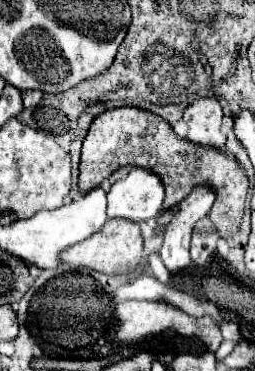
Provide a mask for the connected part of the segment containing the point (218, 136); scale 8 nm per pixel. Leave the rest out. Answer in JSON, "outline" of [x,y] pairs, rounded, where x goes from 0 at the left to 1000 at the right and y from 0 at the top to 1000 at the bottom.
{"outline":[[[773,264],[718,307],[733,334],[733,377],[780,394],[882,404],[882,367],[867,361],[875,296],[851,264]]]}

